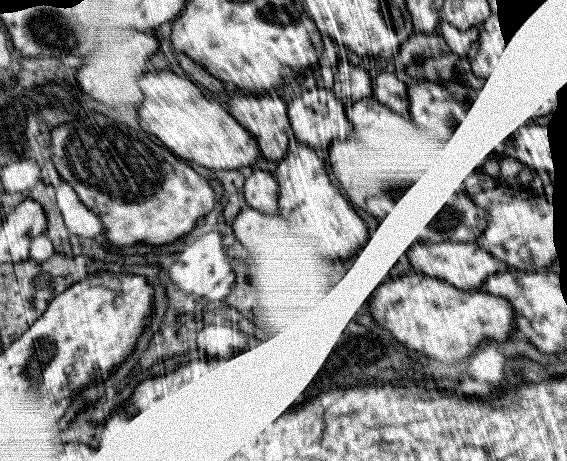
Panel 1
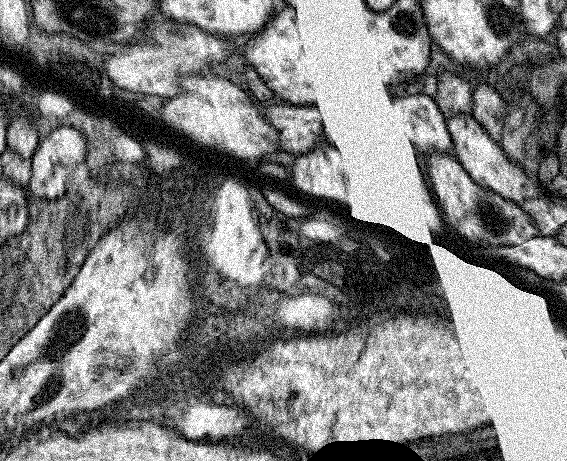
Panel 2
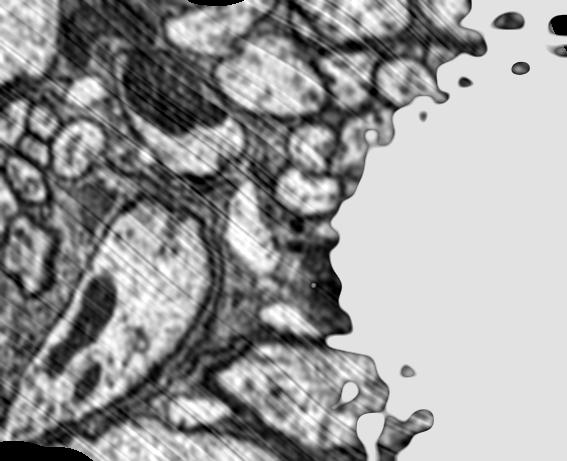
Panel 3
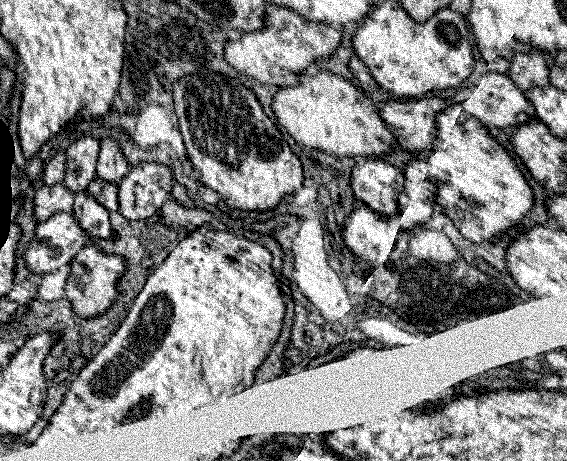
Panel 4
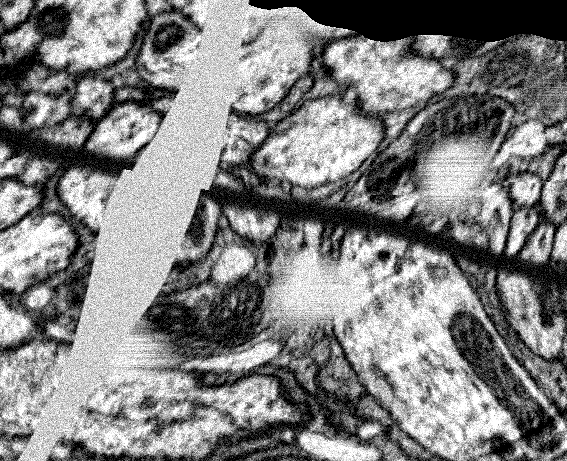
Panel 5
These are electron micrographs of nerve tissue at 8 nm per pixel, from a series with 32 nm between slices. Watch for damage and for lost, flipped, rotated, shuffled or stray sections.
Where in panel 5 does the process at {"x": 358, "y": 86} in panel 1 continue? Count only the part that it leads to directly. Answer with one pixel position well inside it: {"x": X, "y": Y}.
{"x": 93, "y": 97}

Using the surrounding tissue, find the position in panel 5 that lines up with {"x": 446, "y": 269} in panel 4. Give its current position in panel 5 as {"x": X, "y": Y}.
{"x": 226, "y": 287}

